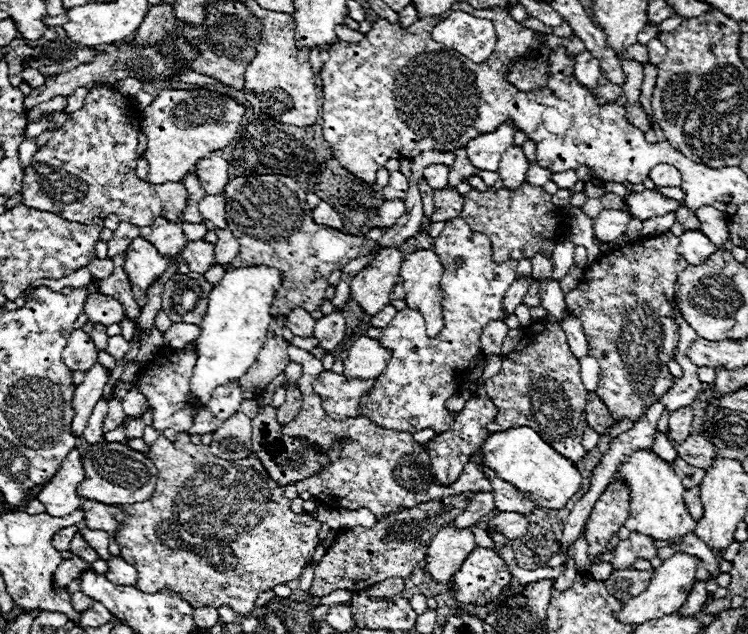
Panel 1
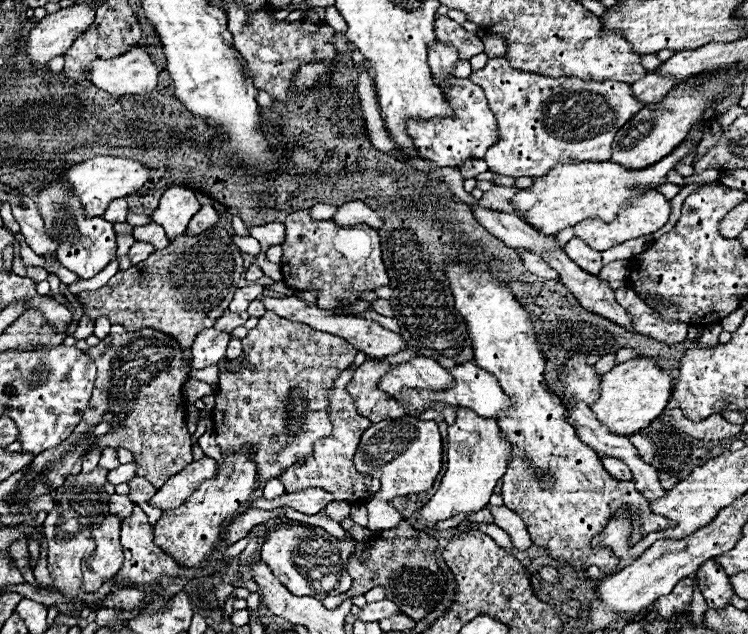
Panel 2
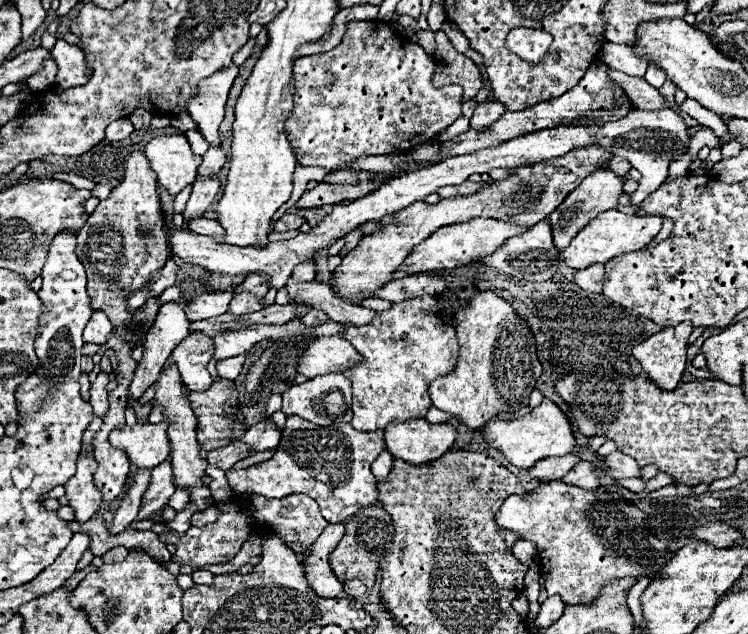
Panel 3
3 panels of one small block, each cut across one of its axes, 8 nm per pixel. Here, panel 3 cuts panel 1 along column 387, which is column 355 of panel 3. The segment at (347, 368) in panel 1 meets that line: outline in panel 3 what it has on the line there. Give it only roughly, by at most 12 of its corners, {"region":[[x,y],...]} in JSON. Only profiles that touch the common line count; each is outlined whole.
{"region":[[314,338],[298,372],[314,378],[366,360],[348,340]]}

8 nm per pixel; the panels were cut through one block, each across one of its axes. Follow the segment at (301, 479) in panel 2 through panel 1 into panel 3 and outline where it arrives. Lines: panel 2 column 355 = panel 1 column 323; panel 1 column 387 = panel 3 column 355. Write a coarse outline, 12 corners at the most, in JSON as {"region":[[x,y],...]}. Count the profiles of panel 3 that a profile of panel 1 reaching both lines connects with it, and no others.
{"region":[[288,416],[234,492],[306,492],[328,522],[378,502],[384,432]]}

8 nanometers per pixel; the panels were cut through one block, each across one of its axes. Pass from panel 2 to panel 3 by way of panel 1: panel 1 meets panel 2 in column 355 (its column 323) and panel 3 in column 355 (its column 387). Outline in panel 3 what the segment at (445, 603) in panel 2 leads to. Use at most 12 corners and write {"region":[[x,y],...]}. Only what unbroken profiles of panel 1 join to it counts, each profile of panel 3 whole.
{"region":[[380,506],[346,520],[346,534],[330,552],[340,582],[374,586],[378,558],[394,540]]}

